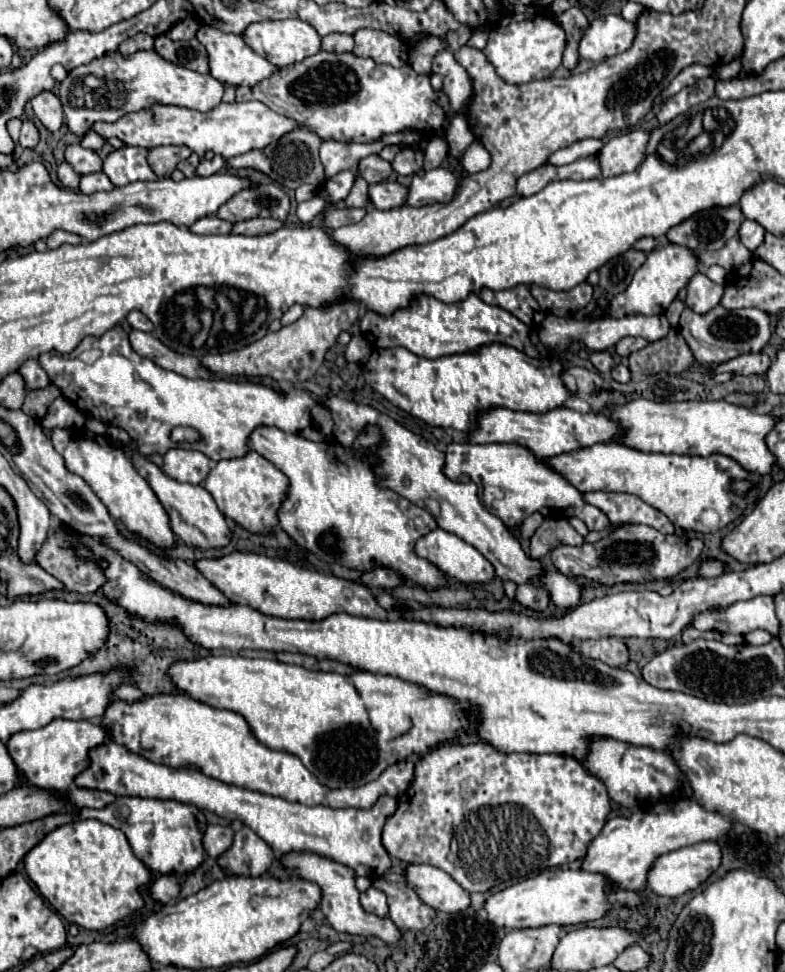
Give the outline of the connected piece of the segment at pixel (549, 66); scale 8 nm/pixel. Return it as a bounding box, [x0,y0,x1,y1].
[486,14,566,84]

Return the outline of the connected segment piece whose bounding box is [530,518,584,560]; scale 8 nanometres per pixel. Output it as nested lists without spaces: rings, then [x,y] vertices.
[[[546,518],[540,528],[534,532],[530,538],[530,558],[540,560],[544,558],[552,548],[562,546],[562,544],[572,544],[572,546],[582,546],[584,536],[580,536],[566,518]]]

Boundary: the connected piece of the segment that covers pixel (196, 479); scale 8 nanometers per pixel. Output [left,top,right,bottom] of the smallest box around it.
[164,448,210,484]

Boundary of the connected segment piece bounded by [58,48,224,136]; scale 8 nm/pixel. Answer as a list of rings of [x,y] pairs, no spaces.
[[[154,48],[138,50],[132,56],[122,56],[118,50],[92,60],[86,66],[78,66],[68,72],[60,84],[60,102],[64,108],[66,126],[84,136],[94,122],[116,122],[128,112],[150,108],[152,104],[182,106],[198,112],[208,112],[222,102],[224,84],[210,74],[198,74],[170,60],[164,60]]]

